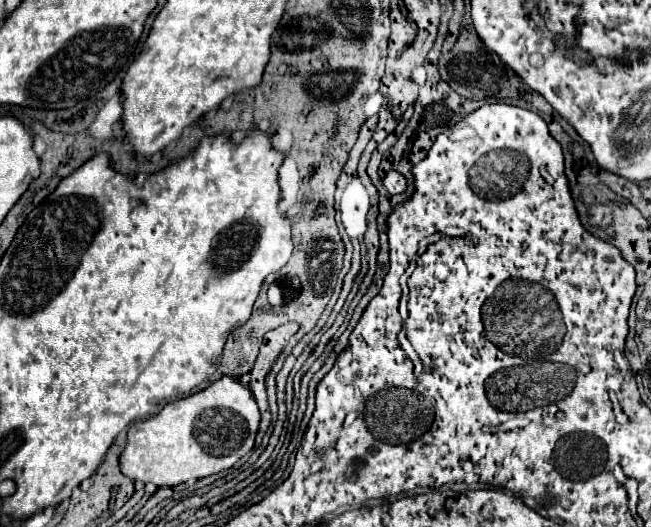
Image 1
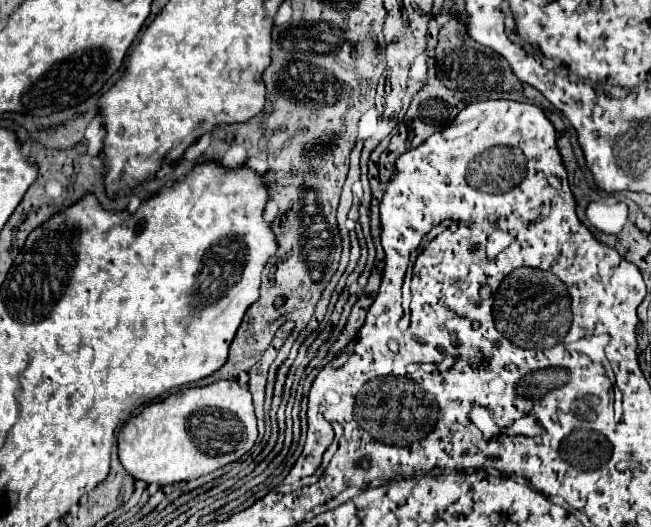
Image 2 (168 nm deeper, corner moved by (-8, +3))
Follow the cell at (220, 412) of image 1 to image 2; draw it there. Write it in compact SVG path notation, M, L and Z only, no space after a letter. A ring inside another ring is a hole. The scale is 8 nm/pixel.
M219 380L203 388L181 388L165 400L145 406L119 430L117 450L123 468L135 480L165 486L237 462L255 444L245 438L257 438L251 392L237 380Z

